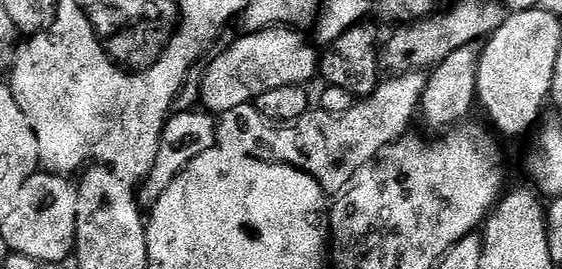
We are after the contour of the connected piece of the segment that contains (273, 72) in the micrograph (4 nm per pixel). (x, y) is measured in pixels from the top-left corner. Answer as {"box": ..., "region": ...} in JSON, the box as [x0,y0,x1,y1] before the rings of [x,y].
{"box":[201,26,319,114],"region":[[[289,26],[271,27],[261,32],[241,34],[234,44],[229,44],[205,68],[205,77],[201,80],[201,104],[206,113],[220,114],[227,110],[235,110],[240,104],[253,104],[259,94],[267,94],[267,90],[279,90],[279,86],[308,85],[312,76],[319,72],[319,52],[311,45],[305,44],[300,31]]]}

